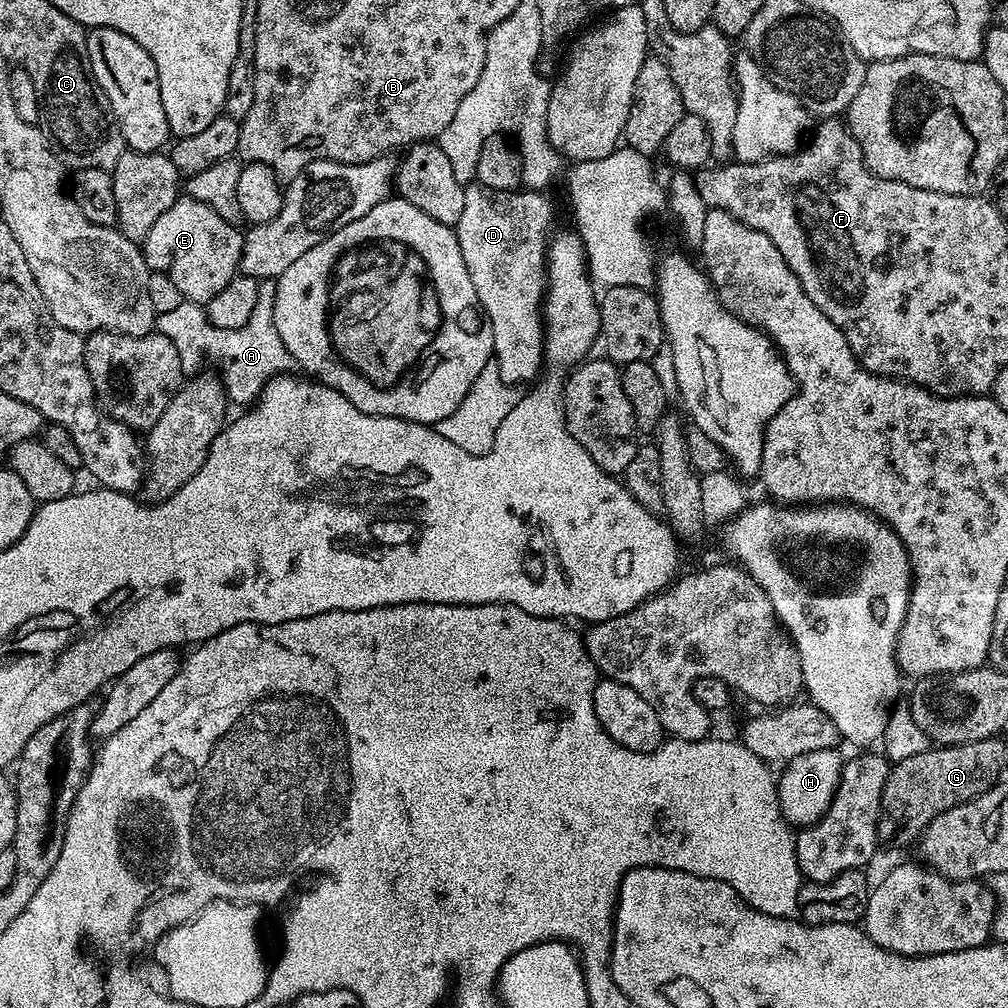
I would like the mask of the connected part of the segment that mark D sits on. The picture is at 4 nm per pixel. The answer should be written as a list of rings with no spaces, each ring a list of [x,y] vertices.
[[[473,183],[465,187],[462,218],[454,225],[462,262],[466,262],[470,282],[474,282],[476,303],[492,332],[494,366],[513,386],[527,385],[542,372],[542,305],[548,242],[553,231],[552,204],[544,195],[540,190],[499,192]]]

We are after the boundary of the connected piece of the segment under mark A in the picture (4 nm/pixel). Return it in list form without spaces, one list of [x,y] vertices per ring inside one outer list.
[[[261,280],[258,283],[256,305],[248,322],[235,330],[224,330],[209,321],[207,311],[199,304],[184,301],[173,310],[157,315],[159,335],[169,338],[178,352],[181,373],[197,375],[204,363],[218,364],[221,379],[229,401],[246,406],[253,403],[273,376],[289,373],[295,369],[293,356],[286,350],[273,322],[273,304],[276,297],[276,280]]]

